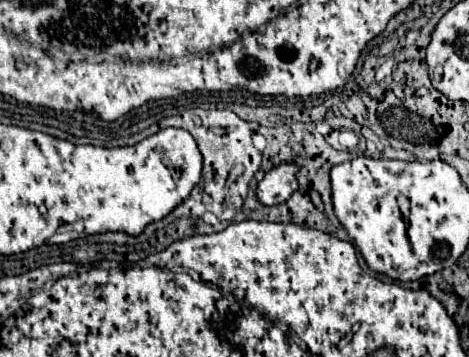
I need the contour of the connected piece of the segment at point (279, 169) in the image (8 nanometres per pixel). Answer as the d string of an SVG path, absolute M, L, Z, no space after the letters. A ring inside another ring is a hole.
M282 162L274 166L264 178L258 182L256 196L262 204L274 206L286 202L296 192L296 162Z

